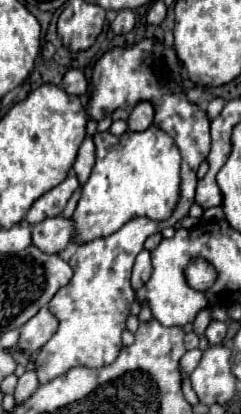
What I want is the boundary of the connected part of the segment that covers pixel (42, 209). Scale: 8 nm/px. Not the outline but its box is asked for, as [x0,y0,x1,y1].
[26,172,80,224]

